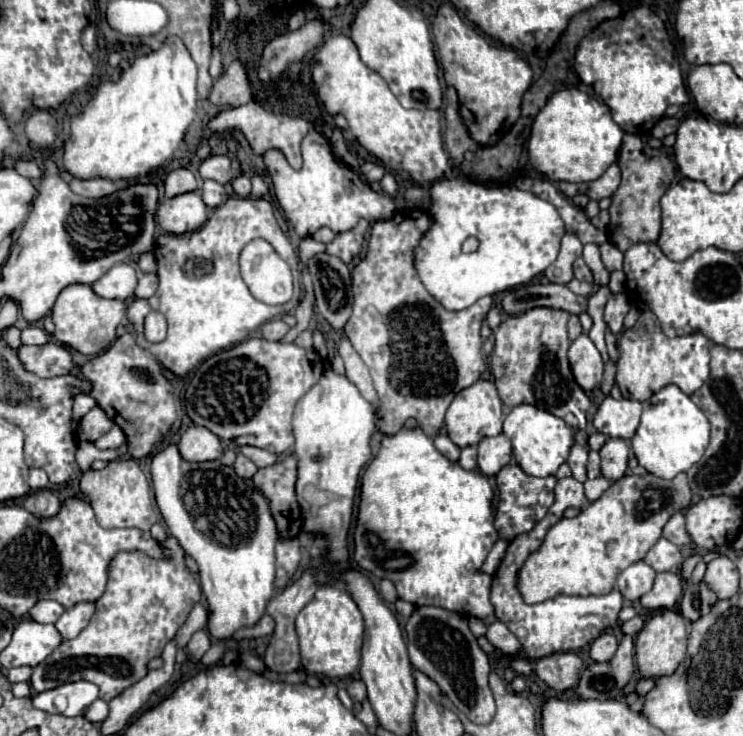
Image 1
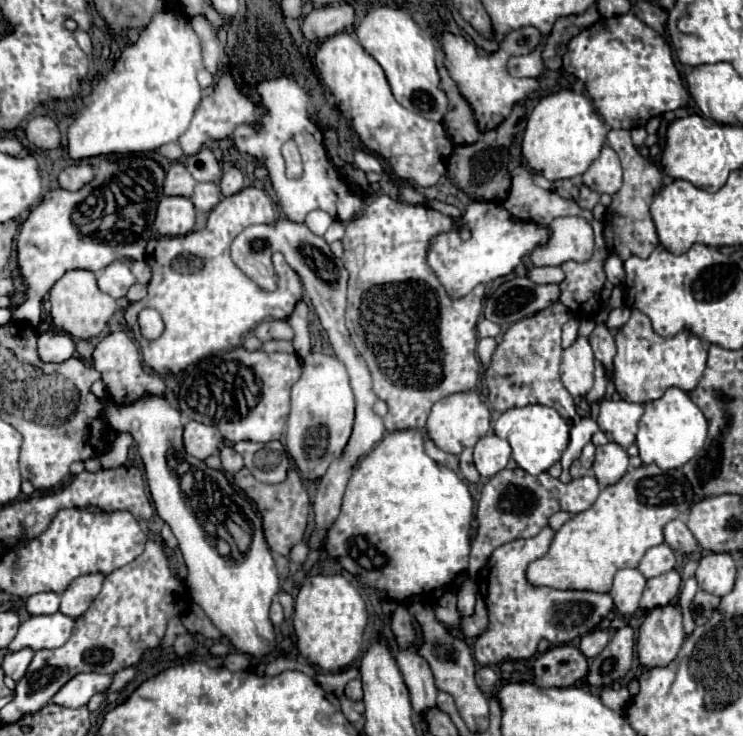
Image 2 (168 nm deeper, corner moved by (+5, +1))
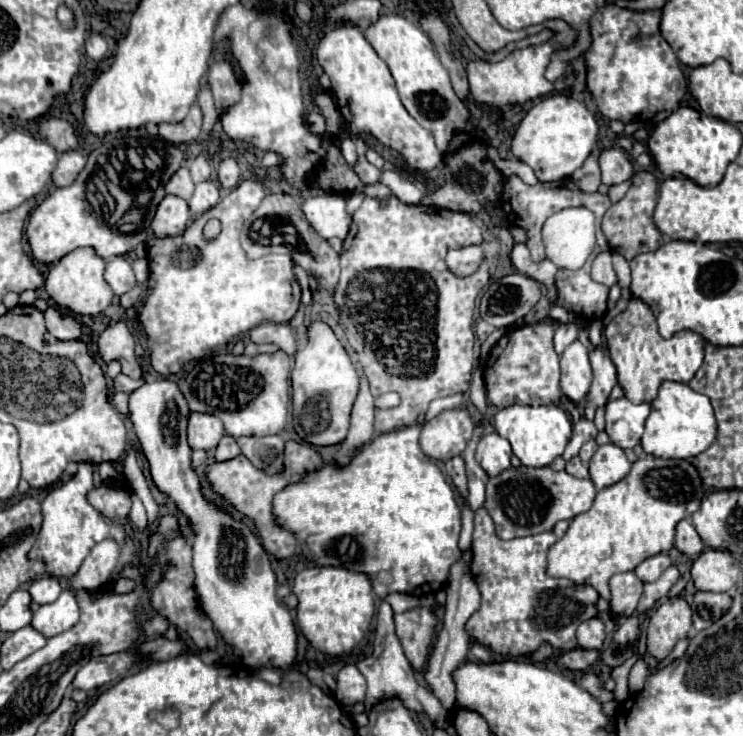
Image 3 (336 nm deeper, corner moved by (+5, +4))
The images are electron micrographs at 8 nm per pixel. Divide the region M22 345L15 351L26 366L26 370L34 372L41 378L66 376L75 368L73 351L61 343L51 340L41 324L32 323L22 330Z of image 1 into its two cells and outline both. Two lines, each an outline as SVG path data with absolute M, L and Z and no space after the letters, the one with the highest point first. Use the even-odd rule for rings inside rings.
M32 323L32 325L22 330L22 345L43 346L49 339L50 337L42 329L41 324Z
M49 339L43 346L21 345L18 357L26 366L26 370L34 372L41 378L54 378L66 376L75 368L77 362L73 361L73 351L61 343Z

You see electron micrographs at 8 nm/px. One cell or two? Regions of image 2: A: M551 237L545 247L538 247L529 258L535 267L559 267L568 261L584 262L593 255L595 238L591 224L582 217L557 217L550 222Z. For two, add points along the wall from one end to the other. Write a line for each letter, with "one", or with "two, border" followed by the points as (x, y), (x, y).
A: one

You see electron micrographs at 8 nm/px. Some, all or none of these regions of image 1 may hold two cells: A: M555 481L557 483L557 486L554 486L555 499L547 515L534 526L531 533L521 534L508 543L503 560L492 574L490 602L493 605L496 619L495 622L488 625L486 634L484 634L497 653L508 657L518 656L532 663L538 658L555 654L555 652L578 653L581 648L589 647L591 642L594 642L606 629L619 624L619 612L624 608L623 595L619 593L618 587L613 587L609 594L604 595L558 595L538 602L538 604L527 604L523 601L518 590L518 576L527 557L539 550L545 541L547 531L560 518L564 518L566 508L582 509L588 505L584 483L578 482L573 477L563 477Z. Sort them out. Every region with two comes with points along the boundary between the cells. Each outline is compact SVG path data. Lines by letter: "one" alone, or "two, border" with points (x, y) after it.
A: two, border (496, 619), (502, 621), (518, 641), (519, 649), (516, 653), (517, 655)

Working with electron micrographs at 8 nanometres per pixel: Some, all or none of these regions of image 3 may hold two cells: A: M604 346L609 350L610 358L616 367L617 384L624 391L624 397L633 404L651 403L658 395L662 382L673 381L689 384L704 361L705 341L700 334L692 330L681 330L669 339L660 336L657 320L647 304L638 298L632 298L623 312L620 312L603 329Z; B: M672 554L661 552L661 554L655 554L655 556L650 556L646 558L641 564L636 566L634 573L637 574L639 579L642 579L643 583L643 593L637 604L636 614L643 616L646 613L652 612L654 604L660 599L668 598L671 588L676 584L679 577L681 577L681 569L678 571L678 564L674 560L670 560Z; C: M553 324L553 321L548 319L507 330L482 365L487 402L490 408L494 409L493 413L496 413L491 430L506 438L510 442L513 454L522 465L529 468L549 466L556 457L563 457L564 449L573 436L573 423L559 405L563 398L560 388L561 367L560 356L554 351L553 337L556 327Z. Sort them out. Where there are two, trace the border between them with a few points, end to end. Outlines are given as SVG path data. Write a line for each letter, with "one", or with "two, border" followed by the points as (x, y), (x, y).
A: one
B: two, border (675, 563), (667, 567), (652, 581), (643, 583)
C: two, border (558, 404), (526, 405), (514, 403), (494, 410)

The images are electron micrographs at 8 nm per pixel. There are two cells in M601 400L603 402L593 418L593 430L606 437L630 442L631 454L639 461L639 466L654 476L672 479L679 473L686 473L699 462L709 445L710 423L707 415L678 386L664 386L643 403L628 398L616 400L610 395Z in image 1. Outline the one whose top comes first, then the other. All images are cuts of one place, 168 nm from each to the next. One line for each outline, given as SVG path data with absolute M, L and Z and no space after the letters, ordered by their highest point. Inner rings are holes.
M667 385L642 403L640 424L631 442L631 454L648 473L672 479L699 462L710 442L707 415L678 386Z
M610 395L601 398L601 406L593 418L593 430L610 438L631 442L640 424L643 406L638 400L615 399Z

